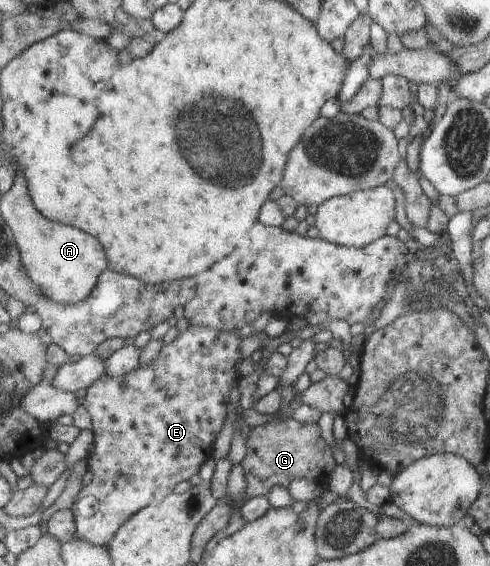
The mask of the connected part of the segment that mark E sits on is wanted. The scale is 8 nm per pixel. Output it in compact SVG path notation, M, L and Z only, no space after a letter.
M190 324L190 327L180 333L173 342L164 346L160 357L154 363L146 367L140 367L135 372L129 373L124 377L114 378L104 376L88 389L84 405L93 417L92 430L95 433L95 449L88 460L89 467L94 473L94 479L91 484L82 490L82 493L78 496L76 505L72 509L77 519L78 537L92 542L94 545L108 547L118 535L123 525L126 525L137 513L140 513L147 507L160 505L166 497L173 493L172 491L176 491L176 485L180 485L182 481L190 481L198 473L201 473L206 460L210 459L213 454L214 442L216 441L216 437L218 437L218 433L222 433L222 429L226 425L226 420L228 419L228 407L226 405L230 401L230 393L234 389L234 381L238 379L239 384L241 379L241 376L238 376L238 369L236 369L236 361L241 359L239 349L241 341L238 333L235 331L217 330L206 326L194 326Z

